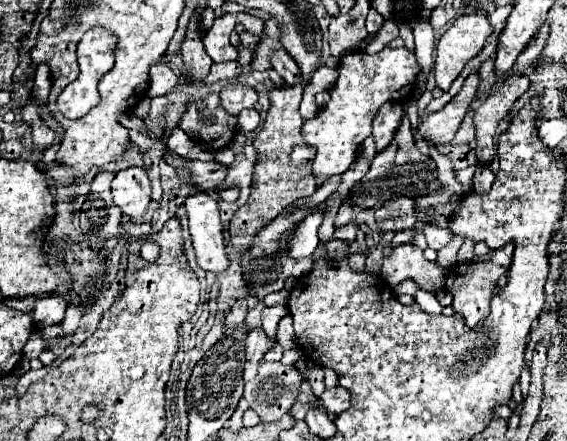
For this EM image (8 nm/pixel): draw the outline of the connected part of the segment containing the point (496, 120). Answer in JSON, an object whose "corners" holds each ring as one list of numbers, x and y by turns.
{"corners":[[511,76,505,86,501,86,495,94,489,94,487,100,475,110,475,136,477,136,477,166,489,166,495,156,493,136,497,134,497,126,509,116,515,100,529,88,529,80,525,76]]}

